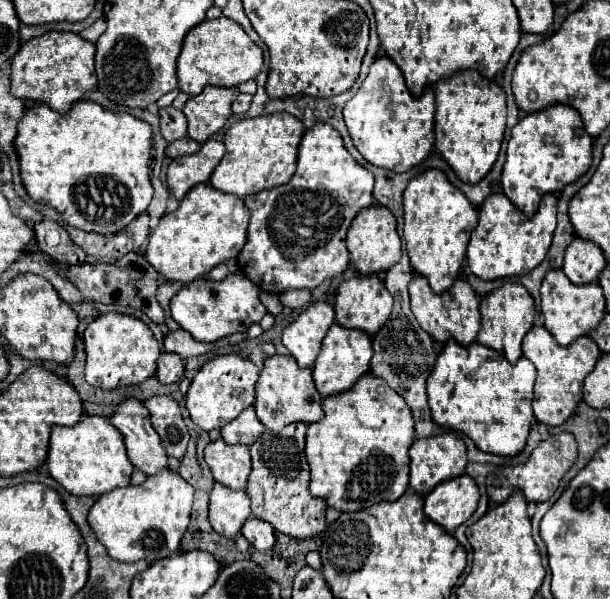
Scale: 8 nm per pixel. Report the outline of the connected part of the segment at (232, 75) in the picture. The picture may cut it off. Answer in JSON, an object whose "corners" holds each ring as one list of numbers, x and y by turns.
{"corners":[[221,16,217,20,205,20,185,36,183,50,177,60,177,80,179,88,189,96,197,96,205,86,225,86,237,88,239,84,257,78,263,68,263,50,249,40,245,30]]}

